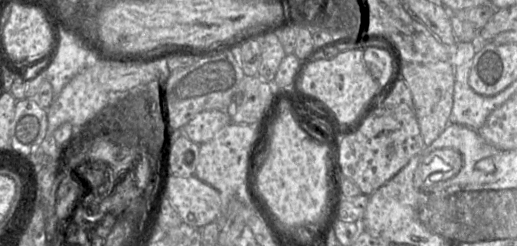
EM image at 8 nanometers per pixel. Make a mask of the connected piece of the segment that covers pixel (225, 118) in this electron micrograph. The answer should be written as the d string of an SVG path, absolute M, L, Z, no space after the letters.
M206 110L195 115L184 126L184 133L188 139L201 145L230 123L232 121L226 111Z

